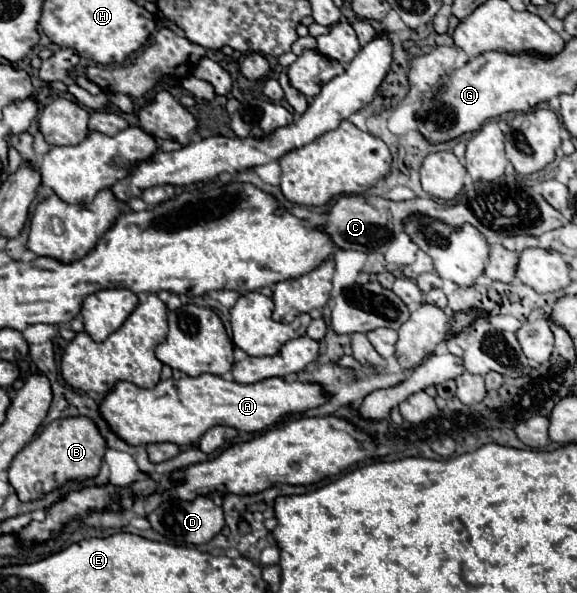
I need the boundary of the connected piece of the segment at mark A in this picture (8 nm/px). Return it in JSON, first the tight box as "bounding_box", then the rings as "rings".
{"bounding_box":[99,374,325,446],"rings":[[[213,374],[183,376],[179,380],[161,380],[155,388],[145,390],[131,382],[117,382],[111,392],[99,402],[103,420],[129,446],[173,442],[177,446],[195,444],[205,430],[217,424],[233,426],[245,432],[263,430],[265,426],[283,420],[287,414],[303,412],[325,402],[325,394],[317,384],[287,382],[283,378],[267,378],[255,384],[239,384]]]}

